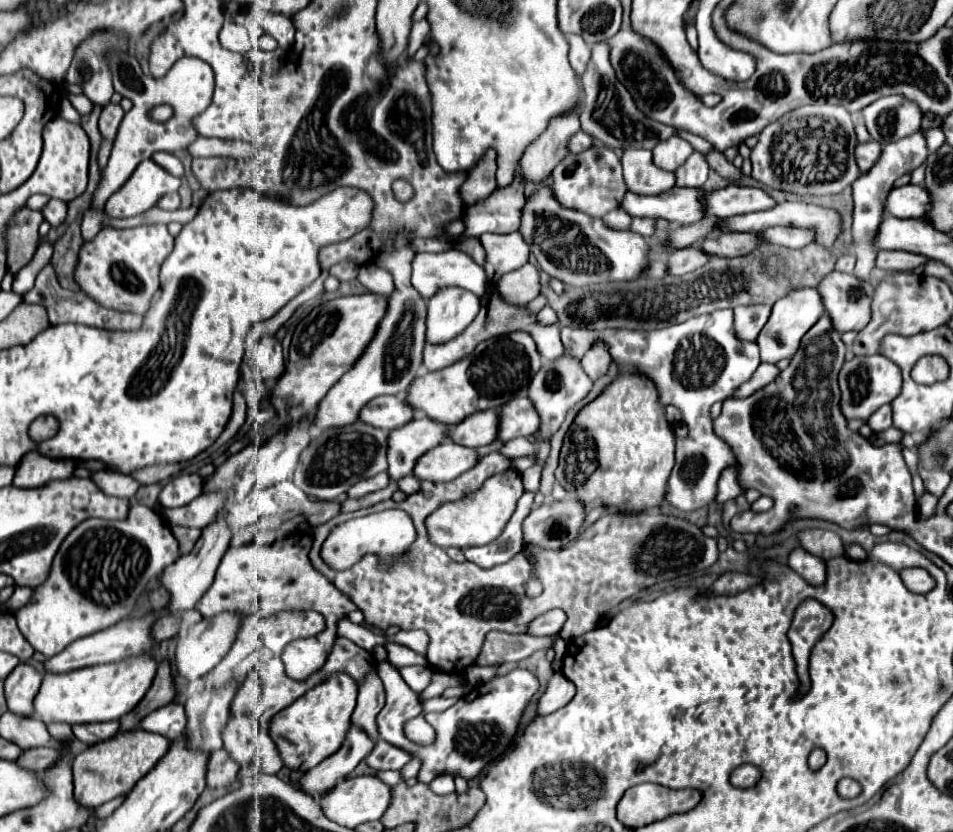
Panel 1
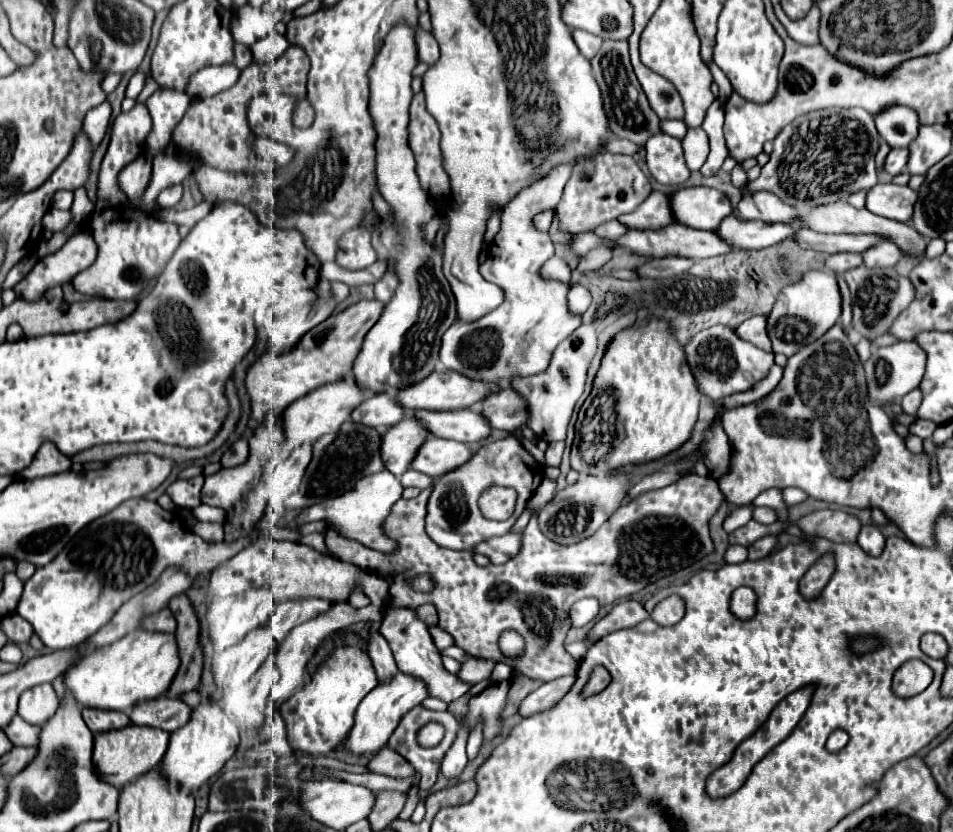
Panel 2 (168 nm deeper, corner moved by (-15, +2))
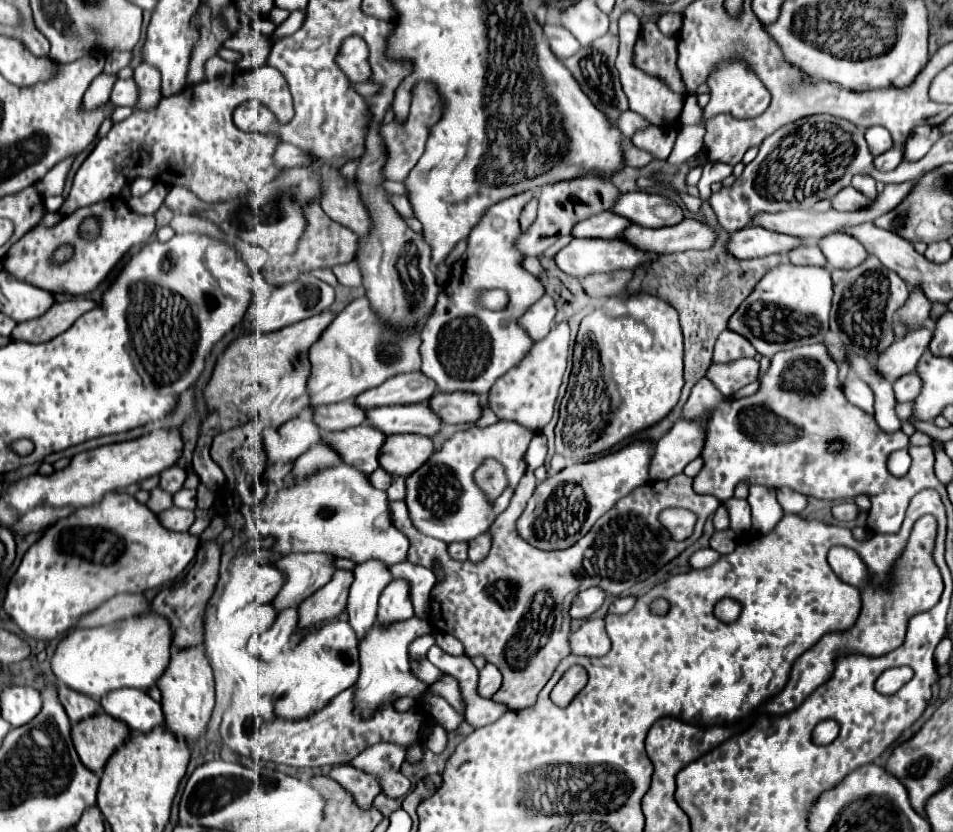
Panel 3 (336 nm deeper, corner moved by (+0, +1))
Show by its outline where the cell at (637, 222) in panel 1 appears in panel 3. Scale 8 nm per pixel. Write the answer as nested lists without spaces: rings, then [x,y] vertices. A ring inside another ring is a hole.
[[[573,239],[567,247],[563,247],[557,255],[555,255],[555,263],[557,267],[571,275],[571,277],[587,277],[593,273],[609,273],[609,271],[617,271],[617,269],[635,269],[637,265],[641,265],[643,261],[655,261],[657,255],[653,253],[643,253],[631,245],[627,245],[621,239]]]

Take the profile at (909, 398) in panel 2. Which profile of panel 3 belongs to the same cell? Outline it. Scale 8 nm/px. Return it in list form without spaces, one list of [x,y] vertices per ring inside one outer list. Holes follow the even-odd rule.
[[[913,371],[905,377],[899,377],[897,383],[893,385],[893,389],[895,389],[895,397],[899,403],[913,401],[917,397],[917,393],[921,391],[921,377],[917,377],[917,371]]]

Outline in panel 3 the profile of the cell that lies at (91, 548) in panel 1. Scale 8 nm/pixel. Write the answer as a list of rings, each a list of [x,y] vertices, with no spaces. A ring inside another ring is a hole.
[[[113,491],[107,493],[97,505],[89,505],[89,509],[77,509],[73,517],[65,517],[65,521],[57,521],[57,525],[51,525],[41,535],[41,539],[27,549],[23,561],[19,563],[7,585],[3,609],[29,637],[43,641],[55,639],[57,635],[73,629],[75,621],[83,613],[95,609],[113,595],[143,593],[175,579],[195,557],[197,545],[199,539],[189,533],[167,531],[159,523],[157,515],[143,503],[139,503],[133,495]]]

